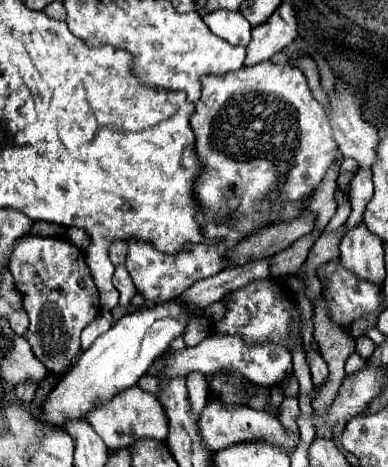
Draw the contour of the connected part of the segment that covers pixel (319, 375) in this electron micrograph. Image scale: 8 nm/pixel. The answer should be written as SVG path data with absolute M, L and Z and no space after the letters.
M317 351L313 353L307 353L307 361L309 361L309 367L311 367L311 377L313 377L313 383L315 387L319 387L325 379L327 379L327 365L325 361L321 359L321 355Z

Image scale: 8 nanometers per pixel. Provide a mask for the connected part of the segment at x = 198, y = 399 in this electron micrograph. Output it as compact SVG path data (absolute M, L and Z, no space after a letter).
M195 371L193 375L187 375L187 391L191 399L191 409L195 415L199 415L209 397L209 383L205 375L201 375L199 371Z

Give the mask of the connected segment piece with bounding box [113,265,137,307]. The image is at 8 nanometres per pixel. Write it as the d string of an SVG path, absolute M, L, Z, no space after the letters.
M117 265L117 267L115 267L113 285L115 285L115 289L121 293L119 303L121 303L123 307L127 307L129 301L131 301L131 297L137 293L137 289L135 289L135 285L133 285L133 281L131 281L131 277L129 277L125 265Z

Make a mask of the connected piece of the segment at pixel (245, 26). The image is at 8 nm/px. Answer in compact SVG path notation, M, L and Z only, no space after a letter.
M213 11L203 17L207 27L231 45L247 45L251 41L251 25L239 11Z

